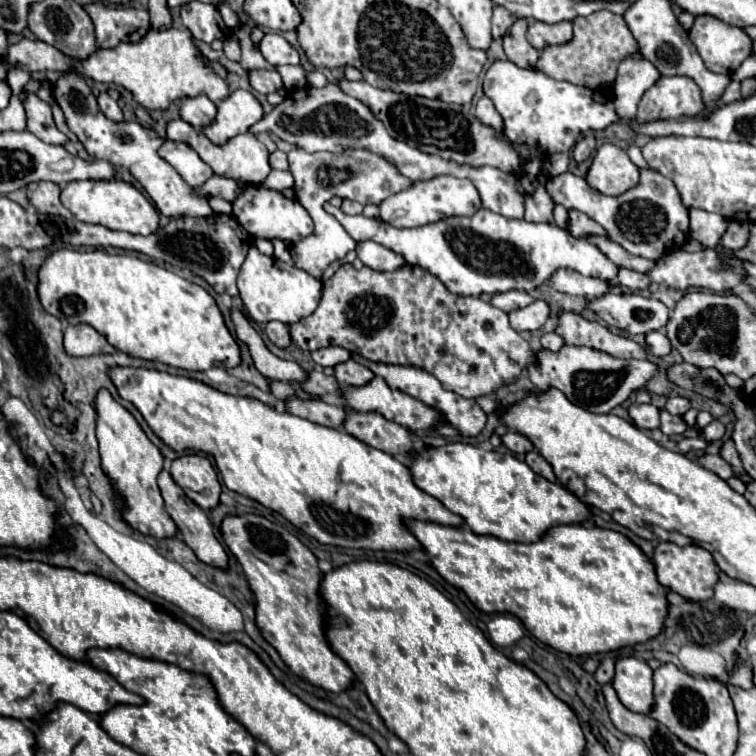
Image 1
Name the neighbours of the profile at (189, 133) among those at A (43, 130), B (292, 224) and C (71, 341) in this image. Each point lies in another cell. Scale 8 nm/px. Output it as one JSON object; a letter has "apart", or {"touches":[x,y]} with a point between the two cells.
{"A":"apart","B":{"touches":[254,183]},"C":"apart"}

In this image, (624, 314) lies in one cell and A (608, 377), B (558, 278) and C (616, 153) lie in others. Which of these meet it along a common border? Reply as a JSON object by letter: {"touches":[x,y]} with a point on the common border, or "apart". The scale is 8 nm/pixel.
{"A":"apart","B":{"touches":[599,296]},"C":"apart"}

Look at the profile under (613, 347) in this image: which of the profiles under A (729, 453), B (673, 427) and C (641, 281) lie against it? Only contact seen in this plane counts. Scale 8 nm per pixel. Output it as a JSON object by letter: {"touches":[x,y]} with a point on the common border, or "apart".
{"A":"apart","B":"apart","C":"apart"}

